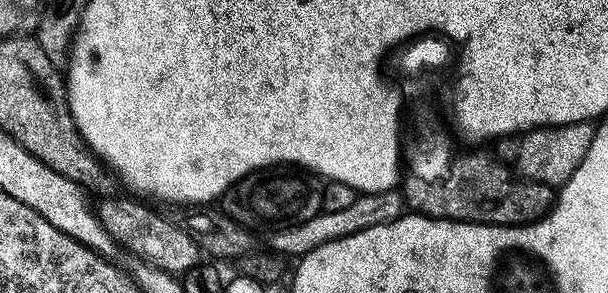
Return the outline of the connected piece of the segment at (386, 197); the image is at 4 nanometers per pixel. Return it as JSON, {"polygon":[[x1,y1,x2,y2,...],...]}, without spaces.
{"polygon":[[390,188,387,191,365,192,359,194,356,201,352,202,350,208,343,209,342,212,328,213,323,211,316,217,309,218,308,221,293,224,291,227,279,228,272,237,271,248,279,254,291,257,301,257,311,252,312,249,319,248,320,245,327,244,328,241,340,240,352,233,363,231,366,228,375,227,378,224,391,223,402,214,405,214,406,206,404,194,401,190]]}

